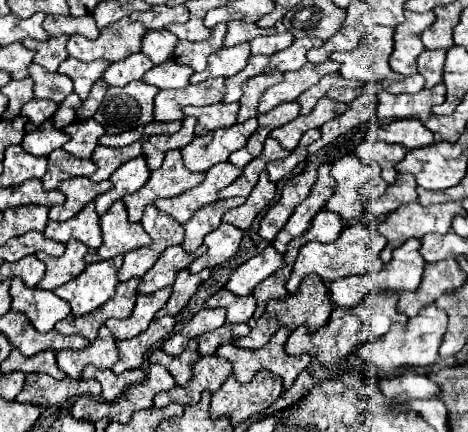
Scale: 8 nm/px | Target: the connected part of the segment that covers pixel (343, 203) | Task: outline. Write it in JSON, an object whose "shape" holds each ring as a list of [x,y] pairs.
{"shape":[[[346,154],[332,164],[332,178],[336,180],[336,188],[326,208],[344,220],[360,218],[366,202],[376,200],[388,188],[378,164],[364,164],[354,154]]]}

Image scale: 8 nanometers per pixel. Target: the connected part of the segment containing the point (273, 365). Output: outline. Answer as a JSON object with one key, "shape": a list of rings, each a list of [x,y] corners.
{"shape":[[[280,328],[266,346],[258,350],[242,350],[234,344],[222,344],[216,354],[220,358],[226,358],[232,364],[232,374],[238,382],[250,382],[256,372],[270,370],[272,374],[280,376],[284,382],[284,388],[290,388],[292,382],[298,378],[298,374],[310,366],[312,358],[308,354],[304,356],[288,356],[284,352],[286,338],[290,336],[288,328]]]}

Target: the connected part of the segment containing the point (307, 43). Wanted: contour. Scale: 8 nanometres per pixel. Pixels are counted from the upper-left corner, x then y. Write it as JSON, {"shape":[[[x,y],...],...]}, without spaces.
{"shape":[[[300,38],[296,40],[290,48],[280,50],[276,54],[270,56],[270,68],[278,70],[278,72],[294,72],[300,70],[306,64],[306,52],[314,46],[322,46],[322,40],[316,38]]]}

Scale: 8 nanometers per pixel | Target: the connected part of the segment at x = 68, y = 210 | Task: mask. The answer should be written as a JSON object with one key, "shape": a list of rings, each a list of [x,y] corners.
{"shape":[[[68,178],[64,180],[58,190],[66,196],[66,202],[60,206],[50,208],[50,220],[64,222],[74,218],[88,202],[92,202],[96,196],[108,192],[112,188],[112,182],[92,182],[90,178]]]}

